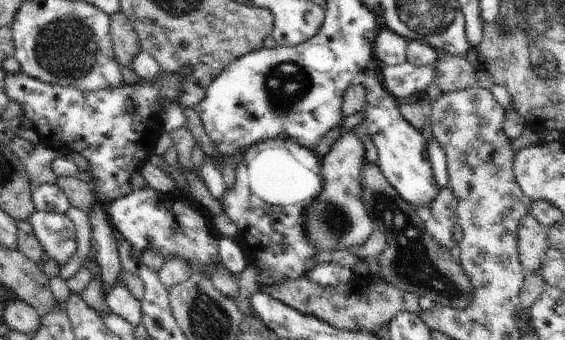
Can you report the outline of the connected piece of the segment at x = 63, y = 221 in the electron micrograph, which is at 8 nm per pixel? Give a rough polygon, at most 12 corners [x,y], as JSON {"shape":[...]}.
{"shape":[[35,211],[27,221],[60,266],[79,236],[66,214]]}

